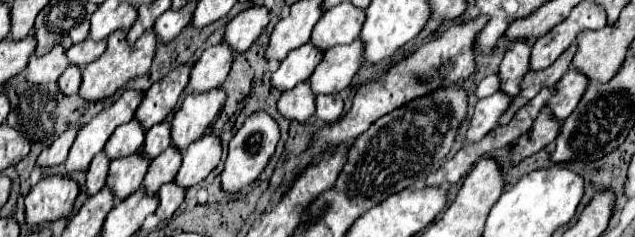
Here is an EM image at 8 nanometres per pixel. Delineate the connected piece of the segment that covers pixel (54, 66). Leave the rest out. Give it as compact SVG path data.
M59 46L45 54L43 58L35 58L35 54L29 58L27 64L27 82L31 84L49 84L57 82L57 78L63 74L63 70L69 66L67 56Z

